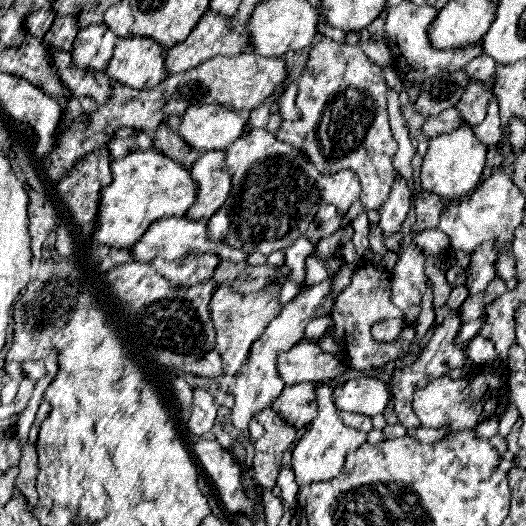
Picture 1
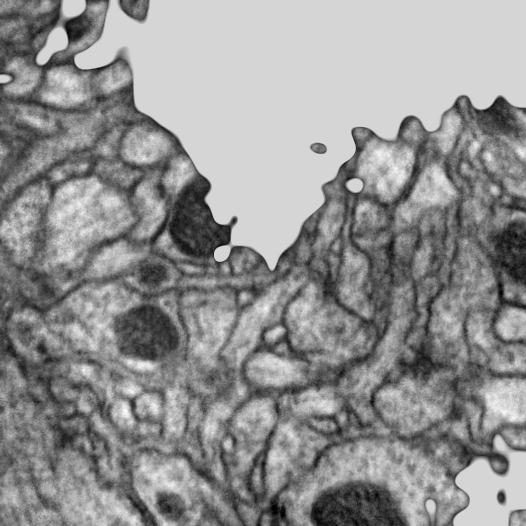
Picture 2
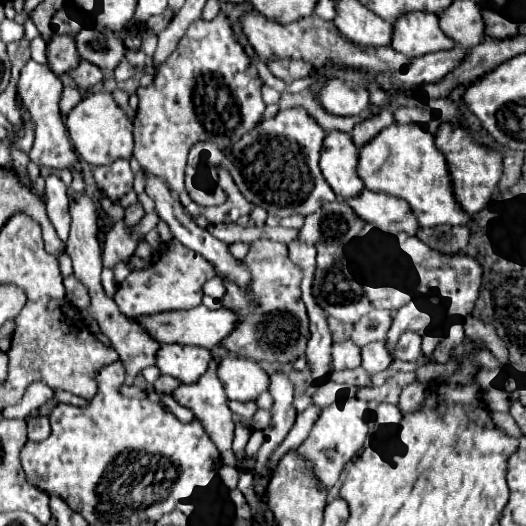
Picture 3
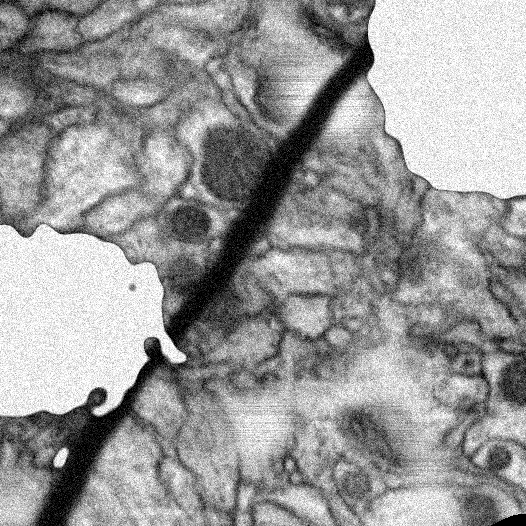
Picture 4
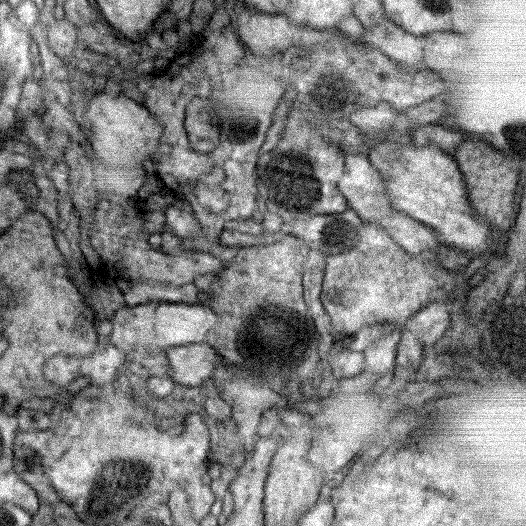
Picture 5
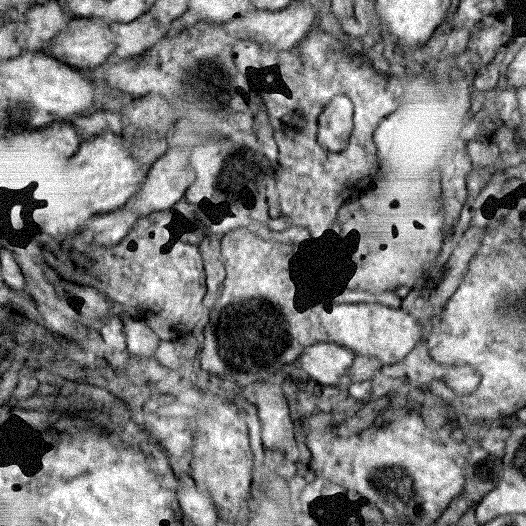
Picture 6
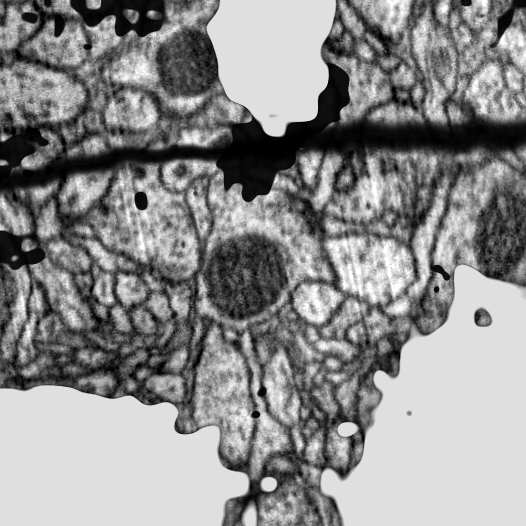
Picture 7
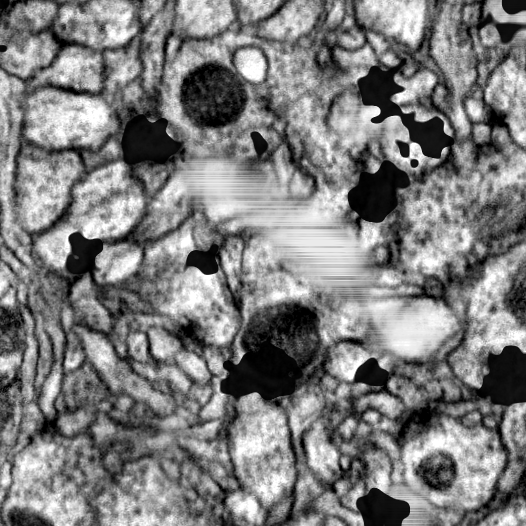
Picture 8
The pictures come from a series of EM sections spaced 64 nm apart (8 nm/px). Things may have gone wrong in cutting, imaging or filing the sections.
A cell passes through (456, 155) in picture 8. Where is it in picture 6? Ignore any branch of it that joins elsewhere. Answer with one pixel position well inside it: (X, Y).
(452, 208)

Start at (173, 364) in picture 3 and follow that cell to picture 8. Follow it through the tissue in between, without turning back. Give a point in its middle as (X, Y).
(347, 361)

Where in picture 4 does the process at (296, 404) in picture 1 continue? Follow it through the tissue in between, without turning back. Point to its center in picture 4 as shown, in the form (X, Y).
(252, 341)

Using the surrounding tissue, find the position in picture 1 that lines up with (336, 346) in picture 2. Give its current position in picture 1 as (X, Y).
(382, 343)

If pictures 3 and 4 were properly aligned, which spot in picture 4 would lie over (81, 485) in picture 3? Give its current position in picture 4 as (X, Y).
(430, 423)

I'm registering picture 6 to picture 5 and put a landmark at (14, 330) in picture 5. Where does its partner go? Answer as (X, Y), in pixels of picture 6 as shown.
(510, 341)

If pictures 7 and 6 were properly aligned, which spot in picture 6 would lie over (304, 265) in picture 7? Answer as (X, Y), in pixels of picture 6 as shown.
(312, 329)

